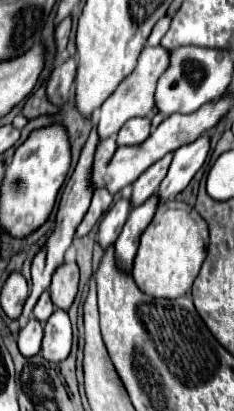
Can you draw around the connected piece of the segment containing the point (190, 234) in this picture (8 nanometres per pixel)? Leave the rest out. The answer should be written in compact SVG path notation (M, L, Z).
M168 199L158 205L150 225L140 237L138 253L132 265L132 277L138 289L142 289L142 293L150 297L164 299L176 299L186 295L206 257L206 241L208 225L190 205L176 199Z

